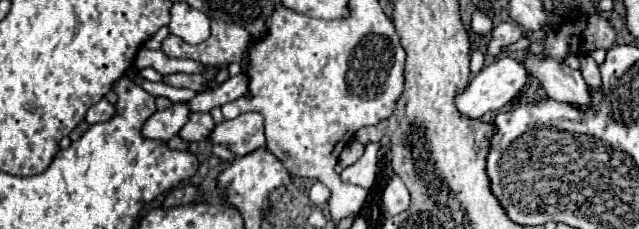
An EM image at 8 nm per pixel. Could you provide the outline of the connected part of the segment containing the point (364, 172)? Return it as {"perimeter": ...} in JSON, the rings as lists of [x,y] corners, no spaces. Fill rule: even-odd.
{"perimeter":[[[367,143],[361,159],[355,165],[343,169],[341,181],[369,189],[375,183],[379,173],[379,149],[381,149],[381,143]]]}

